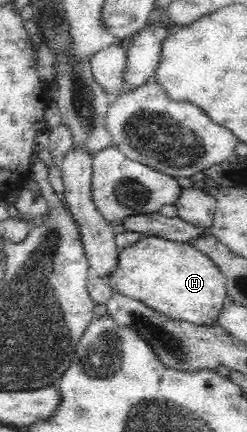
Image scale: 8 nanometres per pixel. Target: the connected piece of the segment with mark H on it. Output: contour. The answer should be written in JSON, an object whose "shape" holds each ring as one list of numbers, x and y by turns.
{"shape":[[147,237,121,248,117,252,117,266,107,278,112,291,175,320,199,326,218,322,219,313,227,303,226,278,214,261,189,243,162,237]]}

